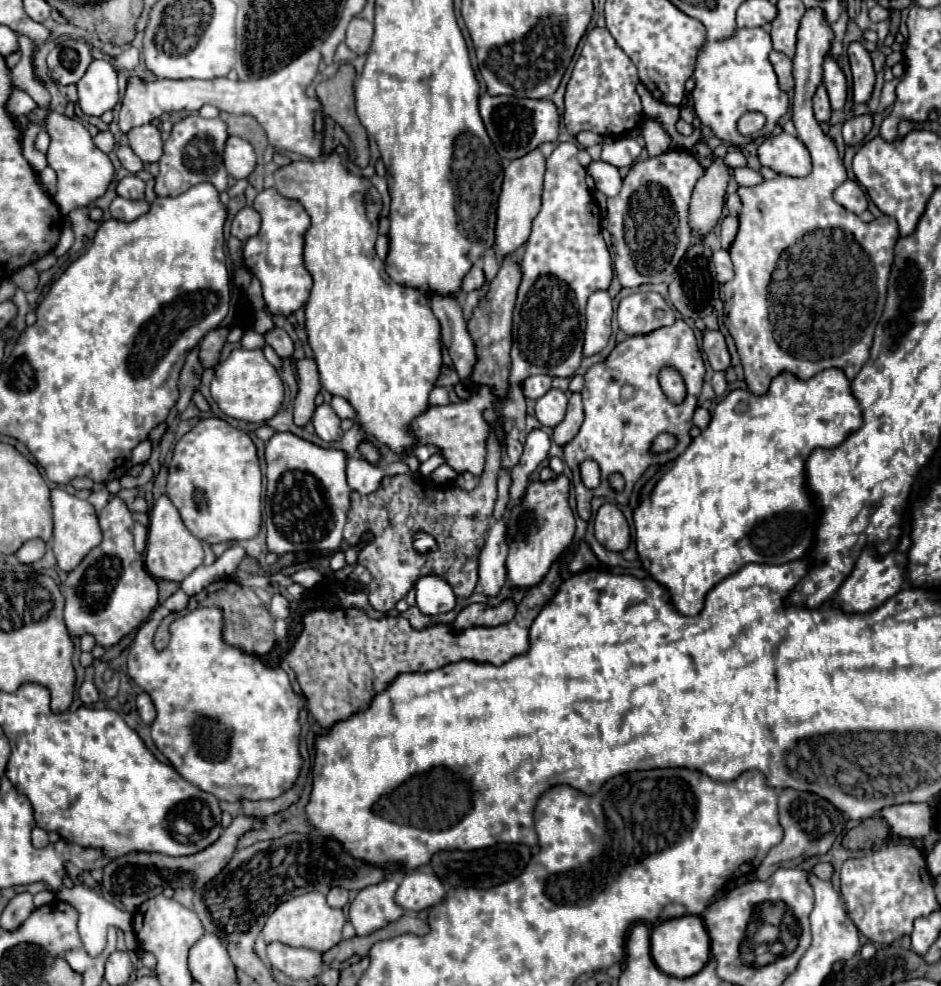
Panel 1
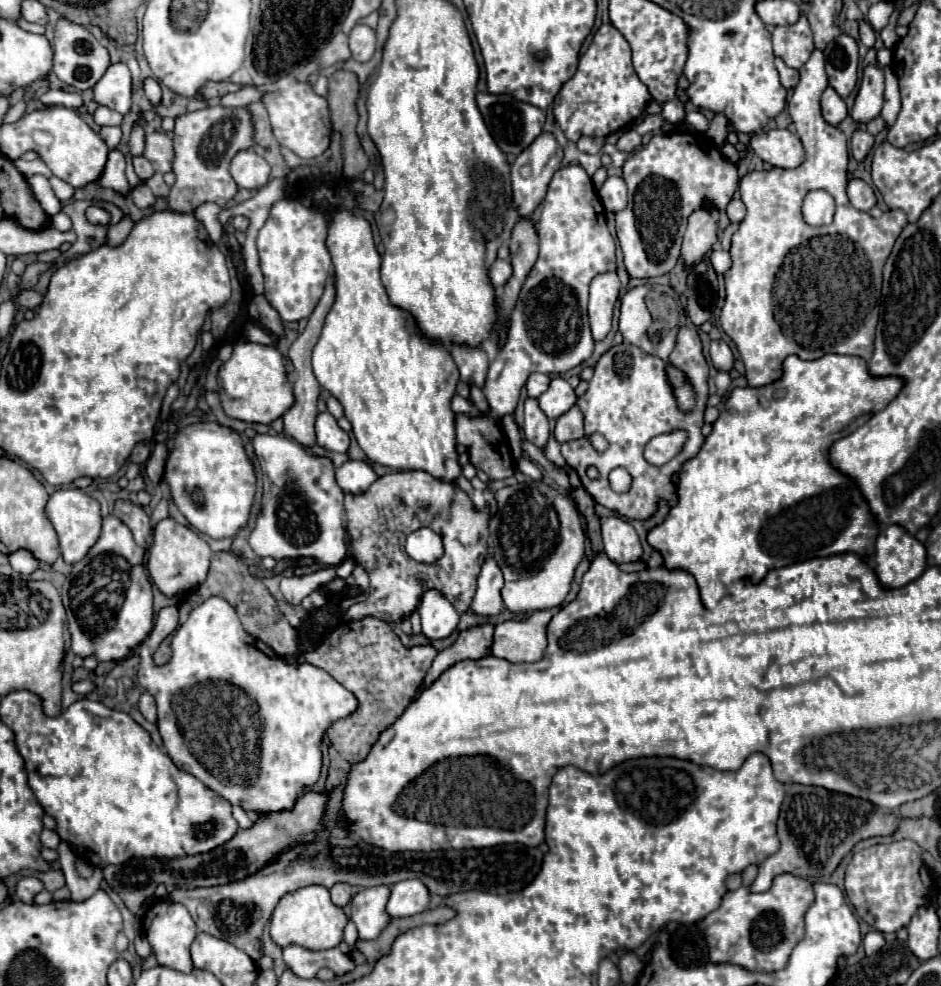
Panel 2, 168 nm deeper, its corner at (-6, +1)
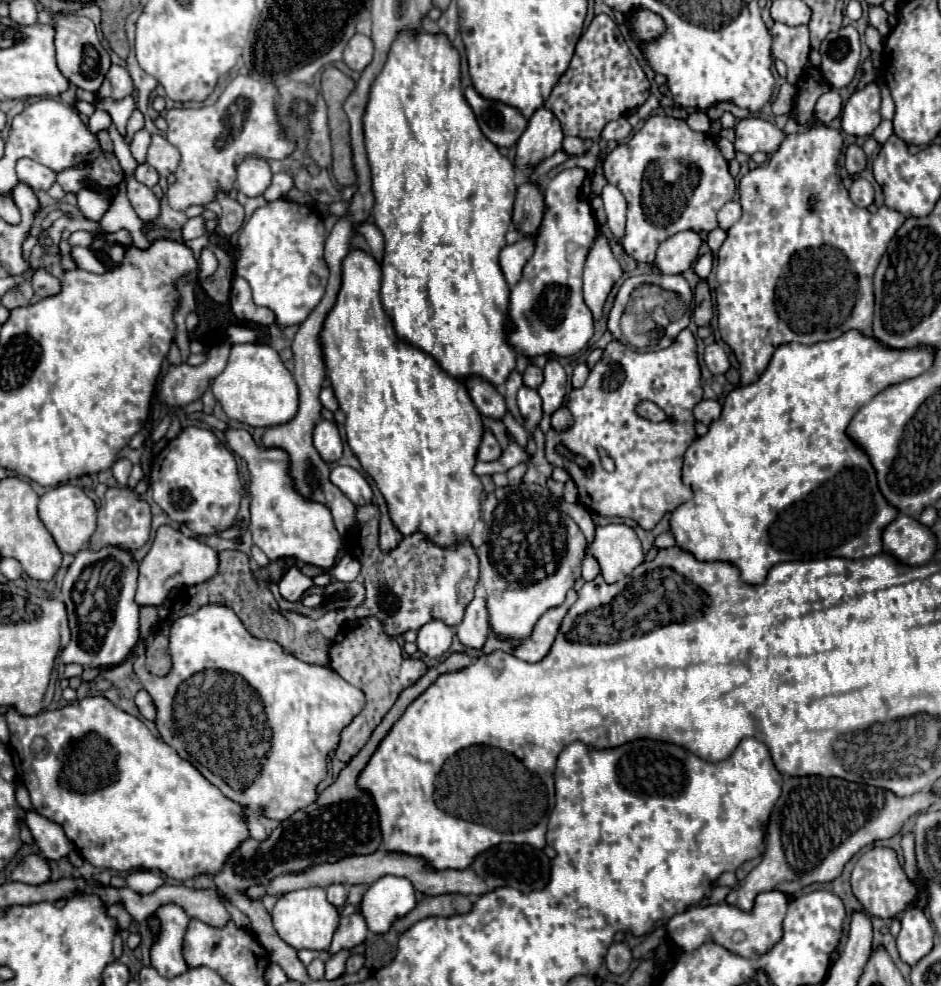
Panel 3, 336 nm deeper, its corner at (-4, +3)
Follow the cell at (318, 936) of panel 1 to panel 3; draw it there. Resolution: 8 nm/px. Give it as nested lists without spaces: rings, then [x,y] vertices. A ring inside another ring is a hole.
[[[303,888],[279,896],[271,916],[277,934],[295,950],[327,950],[333,940],[333,932],[339,924],[339,912],[337,908],[333,908],[333,904],[329,904],[329,900],[325,900],[323,888]]]

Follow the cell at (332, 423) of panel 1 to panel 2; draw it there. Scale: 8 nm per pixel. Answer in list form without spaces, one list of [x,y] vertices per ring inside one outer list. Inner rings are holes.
[[[323,412],[317,416],[315,422],[315,434],[317,434],[317,444],[325,450],[331,452],[347,452],[349,448],[349,436],[337,426],[337,420],[329,414]]]

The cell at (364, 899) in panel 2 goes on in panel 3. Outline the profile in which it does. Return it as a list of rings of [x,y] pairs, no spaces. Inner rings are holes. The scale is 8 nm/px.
[[[357,910],[351,916],[341,918],[341,924],[329,946],[329,954],[337,954],[341,948],[353,948],[353,946],[365,942],[367,932],[369,932],[369,928],[365,924],[365,916],[361,916],[361,910]]]

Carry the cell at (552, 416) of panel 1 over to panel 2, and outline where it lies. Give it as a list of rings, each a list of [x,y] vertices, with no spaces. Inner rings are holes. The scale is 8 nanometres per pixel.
[[[561,376],[551,378],[549,388],[539,396],[539,406],[545,412],[545,416],[551,420],[565,414],[575,402],[577,402],[577,396],[575,396],[573,388]]]

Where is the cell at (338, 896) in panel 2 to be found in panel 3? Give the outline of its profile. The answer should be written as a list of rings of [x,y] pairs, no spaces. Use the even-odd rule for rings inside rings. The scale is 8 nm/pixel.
[[[331,884],[327,890],[327,900],[333,904],[333,906],[343,906],[345,900],[347,900],[347,888],[343,884]]]

